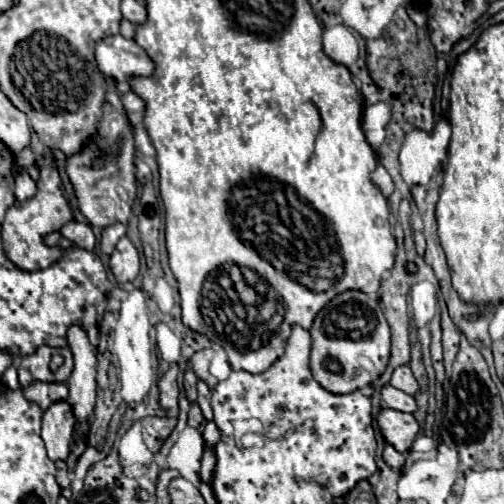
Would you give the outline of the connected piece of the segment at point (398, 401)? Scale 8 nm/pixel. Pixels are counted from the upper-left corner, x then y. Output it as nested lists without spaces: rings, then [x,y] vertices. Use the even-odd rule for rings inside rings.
[[[385,386],[381,390],[381,400],[387,408],[393,408],[393,410],[399,410],[399,412],[407,412],[407,414],[413,414],[417,410],[417,404],[415,404],[415,398],[393,388],[393,386]]]

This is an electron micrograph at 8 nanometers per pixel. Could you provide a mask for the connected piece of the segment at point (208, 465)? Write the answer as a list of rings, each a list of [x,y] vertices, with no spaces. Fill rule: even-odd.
[[[205,448],[205,454],[203,454],[203,458],[201,458],[201,472],[199,472],[201,482],[211,484],[213,468],[215,468],[215,452],[209,450],[209,448]]]

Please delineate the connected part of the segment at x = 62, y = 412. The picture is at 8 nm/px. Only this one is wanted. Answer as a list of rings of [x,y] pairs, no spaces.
[[[55,402],[43,414],[41,438],[47,448],[47,456],[51,460],[67,460],[69,444],[73,440],[75,416],[67,402]]]

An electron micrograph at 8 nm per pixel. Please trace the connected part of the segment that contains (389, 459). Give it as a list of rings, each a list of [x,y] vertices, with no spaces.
[[[385,446],[385,452],[383,452],[383,460],[393,468],[393,470],[401,470],[405,466],[405,456],[401,452],[397,452],[393,446]]]

